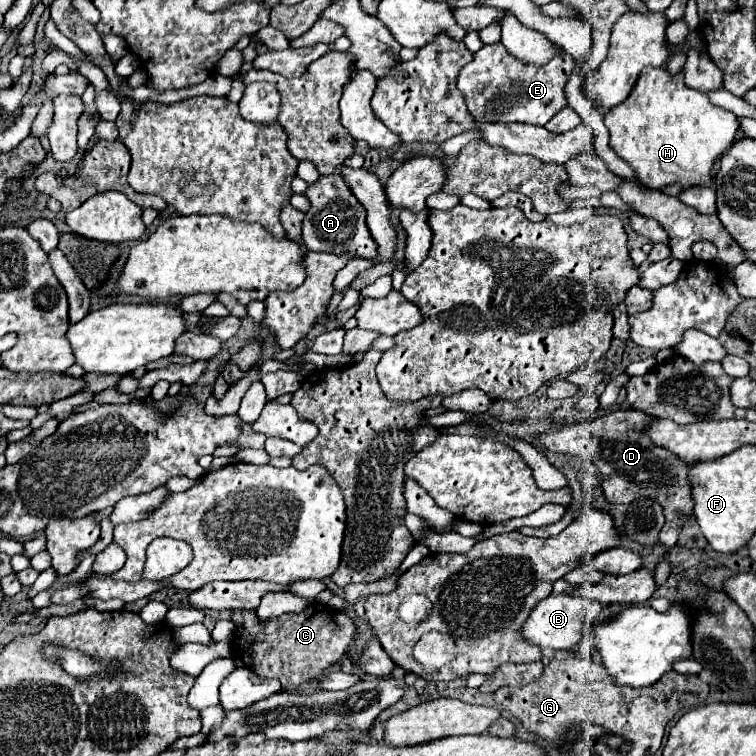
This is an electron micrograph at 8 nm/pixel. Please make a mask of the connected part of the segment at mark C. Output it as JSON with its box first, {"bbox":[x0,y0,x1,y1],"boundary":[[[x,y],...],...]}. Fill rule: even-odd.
{"bbox":[232,602,358,690],"boundary":[[[320,602],[308,604],[298,614],[284,614],[276,618],[278,626],[272,632],[264,628],[256,610],[232,610],[232,622],[236,626],[232,638],[232,658],[250,656],[248,668],[262,678],[280,680],[282,690],[296,690],[300,684],[322,676],[350,652],[358,636],[358,626],[348,614],[344,614],[344,610],[334,610]]]}

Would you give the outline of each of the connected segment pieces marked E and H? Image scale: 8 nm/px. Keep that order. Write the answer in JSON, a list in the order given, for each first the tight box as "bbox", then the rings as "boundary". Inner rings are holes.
[{"bbox":[458,42,576,126],"boundary":[[[502,42],[486,44],[476,54],[474,60],[462,68],[458,78],[458,90],[464,94],[468,112],[478,122],[522,122],[544,126],[568,106],[564,86],[574,72],[576,60],[556,46],[556,54],[544,66],[528,66],[520,58],[512,58],[504,50]]]},{"bbox":[604,66,738,190],"boundary":[[[664,66],[644,68],[630,96],[620,106],[608,110],[604,116],[604,124],[610,130],[610,148],[632,166],[638,182],[652,190],[664,190],[670,184],[680,184],[682,190],[692,186],[708,186],[716,158],[724,154],[736,138],[736,122],[738,118],[732,112],[710,104],[704,92],[688,88],[684,84],[682,72],[672,76]]]}]

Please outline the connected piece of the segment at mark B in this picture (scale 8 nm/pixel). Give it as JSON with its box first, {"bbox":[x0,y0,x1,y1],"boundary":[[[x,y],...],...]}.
{"bbox":[520,594,602,650],"boundary":[[[550,594],[540,604],[534,606],[532,614],[520,628],[520,636],[538,648],[552,648],[552,650],[568,650],[574,648],[584,638],[584,626],[588,622],[598,620],[602,612],[602,604],[590,598],[568,596],[568,594]]]}

